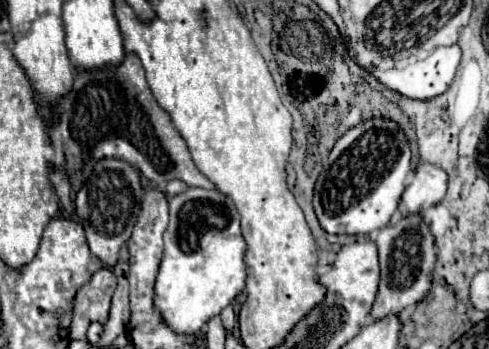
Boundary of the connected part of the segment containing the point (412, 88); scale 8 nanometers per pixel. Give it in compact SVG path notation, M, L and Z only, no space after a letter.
M449 45L449 47L437 47L427 59L421 59L421 61L415 61L415 63L409 63L405 65L405 71L395 75L393 73L393 79L387 79L387 75L383 75L385 83L399 91L401 95L409 97L409 99L431 99L431 97L437 97L441 93L445 93L455 77L455 71L457 71L457 65L459 65L459 59L461 59L461 49L459 45Z

